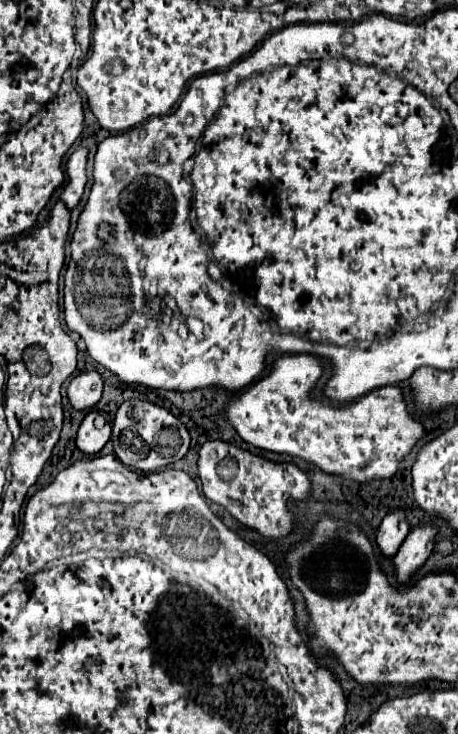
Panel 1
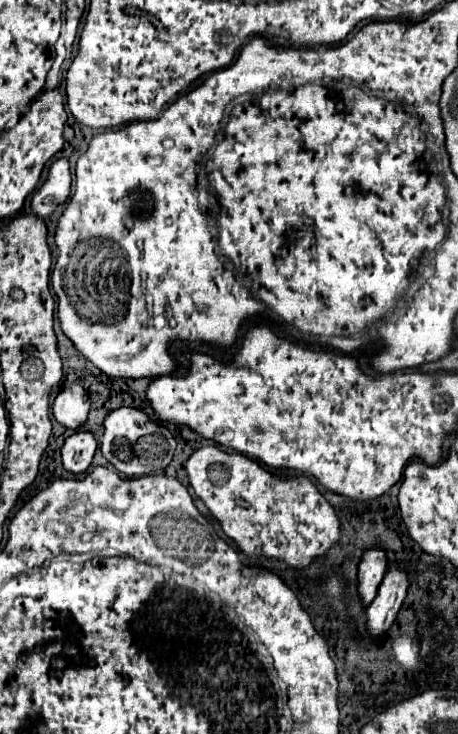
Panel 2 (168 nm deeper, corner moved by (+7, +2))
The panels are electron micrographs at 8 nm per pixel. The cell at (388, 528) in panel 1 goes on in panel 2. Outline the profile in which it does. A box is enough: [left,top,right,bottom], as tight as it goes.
[358,548,386,606]

